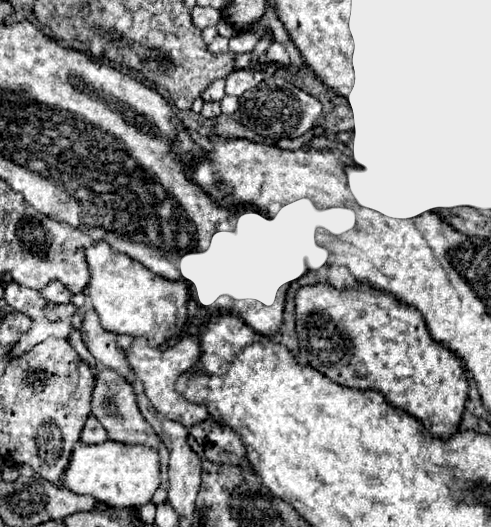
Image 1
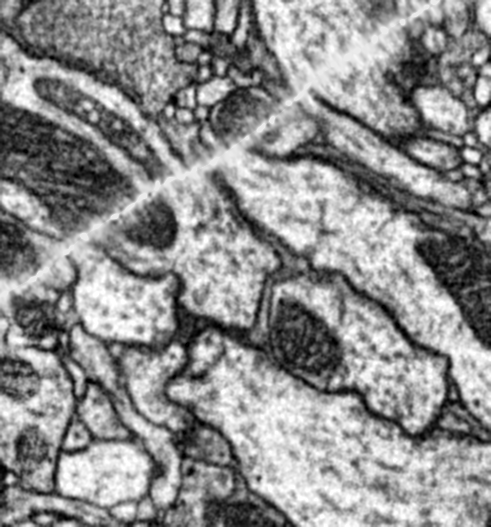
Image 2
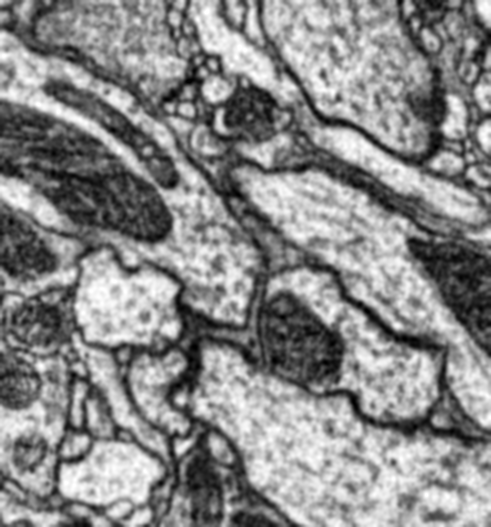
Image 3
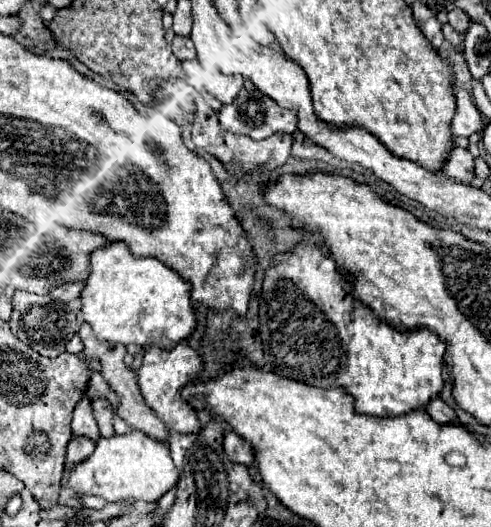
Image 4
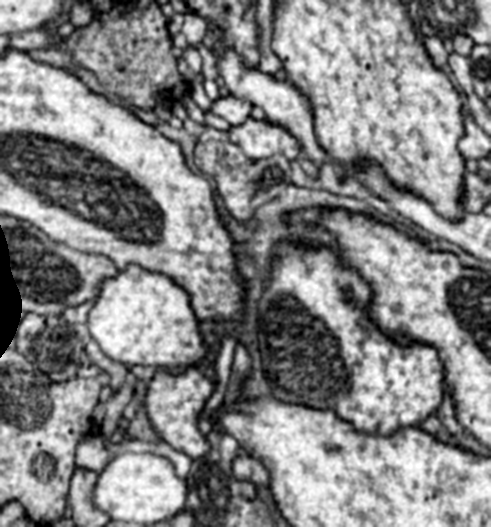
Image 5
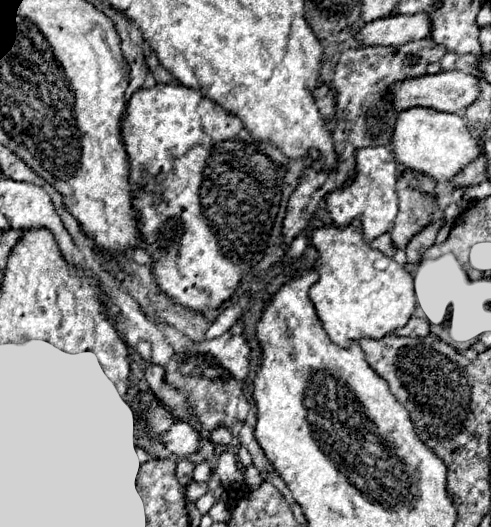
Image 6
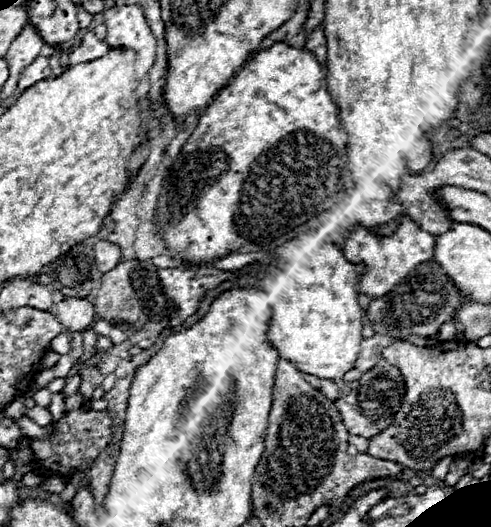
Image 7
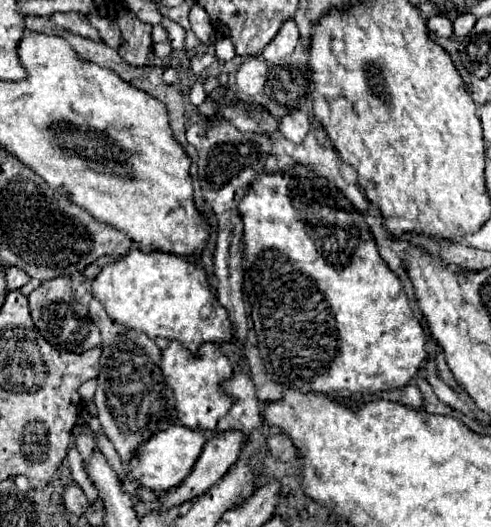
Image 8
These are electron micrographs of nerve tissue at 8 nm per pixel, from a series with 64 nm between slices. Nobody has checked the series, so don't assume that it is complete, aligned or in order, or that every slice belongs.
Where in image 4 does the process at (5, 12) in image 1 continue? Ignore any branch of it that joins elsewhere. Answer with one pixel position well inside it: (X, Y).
(9, 26)

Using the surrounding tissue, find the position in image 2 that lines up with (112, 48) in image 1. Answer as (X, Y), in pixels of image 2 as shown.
(86, 57)

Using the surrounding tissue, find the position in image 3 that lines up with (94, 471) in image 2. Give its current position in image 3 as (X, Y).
(90, 474)

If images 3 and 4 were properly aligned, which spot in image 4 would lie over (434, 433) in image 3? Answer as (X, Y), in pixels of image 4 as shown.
(438, 429)

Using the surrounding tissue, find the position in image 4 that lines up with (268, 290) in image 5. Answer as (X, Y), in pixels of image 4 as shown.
(265, 268)

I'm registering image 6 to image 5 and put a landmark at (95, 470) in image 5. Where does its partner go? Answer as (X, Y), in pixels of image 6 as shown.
(476, 182)

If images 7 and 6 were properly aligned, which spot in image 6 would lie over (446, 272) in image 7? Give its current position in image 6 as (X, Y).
(415, 162)

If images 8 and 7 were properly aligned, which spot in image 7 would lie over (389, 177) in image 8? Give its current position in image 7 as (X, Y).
(120, 147)

